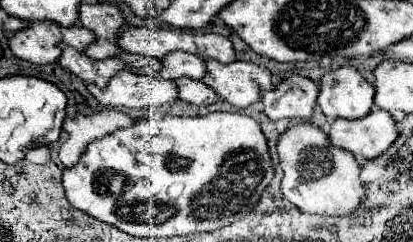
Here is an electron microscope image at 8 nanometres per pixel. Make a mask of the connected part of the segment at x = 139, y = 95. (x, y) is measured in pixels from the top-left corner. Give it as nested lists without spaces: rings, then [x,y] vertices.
[[[120,71],[116,77],[110,79],[106,89],[88,85],[88,91],[100,105],[108,109],[162,107],[178,99],[176,83],[154,79],[150,75],[138,75],[132,71]]]

